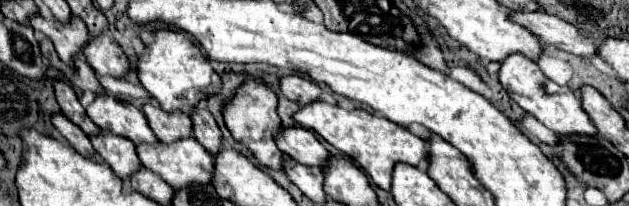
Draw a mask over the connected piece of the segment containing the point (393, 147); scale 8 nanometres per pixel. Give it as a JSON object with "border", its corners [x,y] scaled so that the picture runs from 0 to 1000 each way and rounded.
{"border":[[[499,495],[483,515],[467,553],[467,583],[509,650],[521,699],[556,757],[560,777],[569,786],[569,806],[591,864],[591,883],[607,913],[620,922],[623,883],[623,825],[626,796],[645,786],[655,806],[668,806],[674,777],[680,777],[680,709],[671,670],[658,660],[649,621],[633,612],[614,573],[604,573],[598,553],[588,553],[582,534],[547,534],[537,505],[521,505],[521,495]]]}

